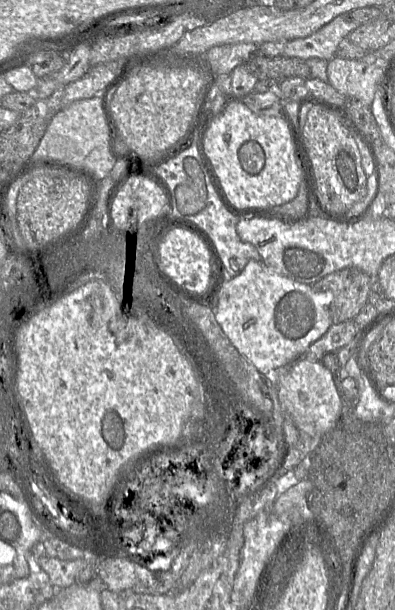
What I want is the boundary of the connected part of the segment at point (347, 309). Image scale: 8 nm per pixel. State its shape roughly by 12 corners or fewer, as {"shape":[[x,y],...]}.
{"shape":[[357,268],[311,285],[331,291],[332,323],[354,320],[368,302],[372,278]]}

